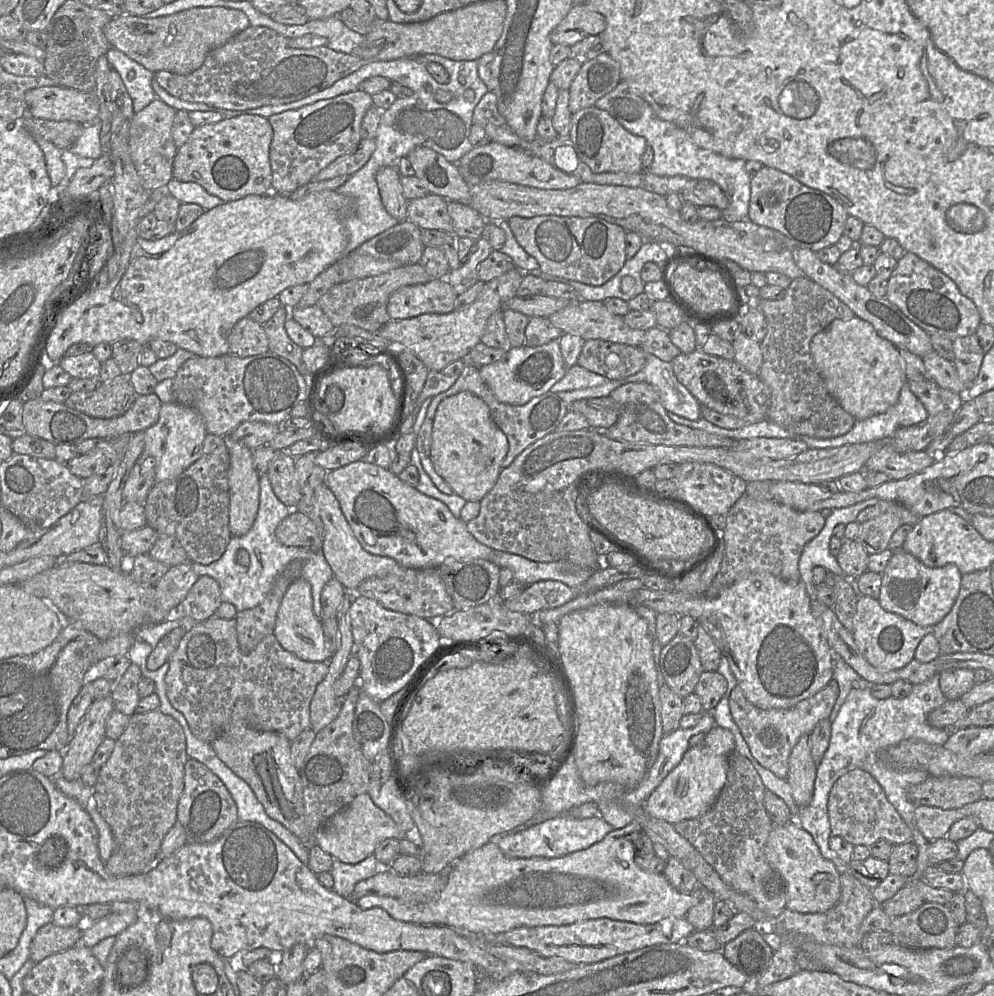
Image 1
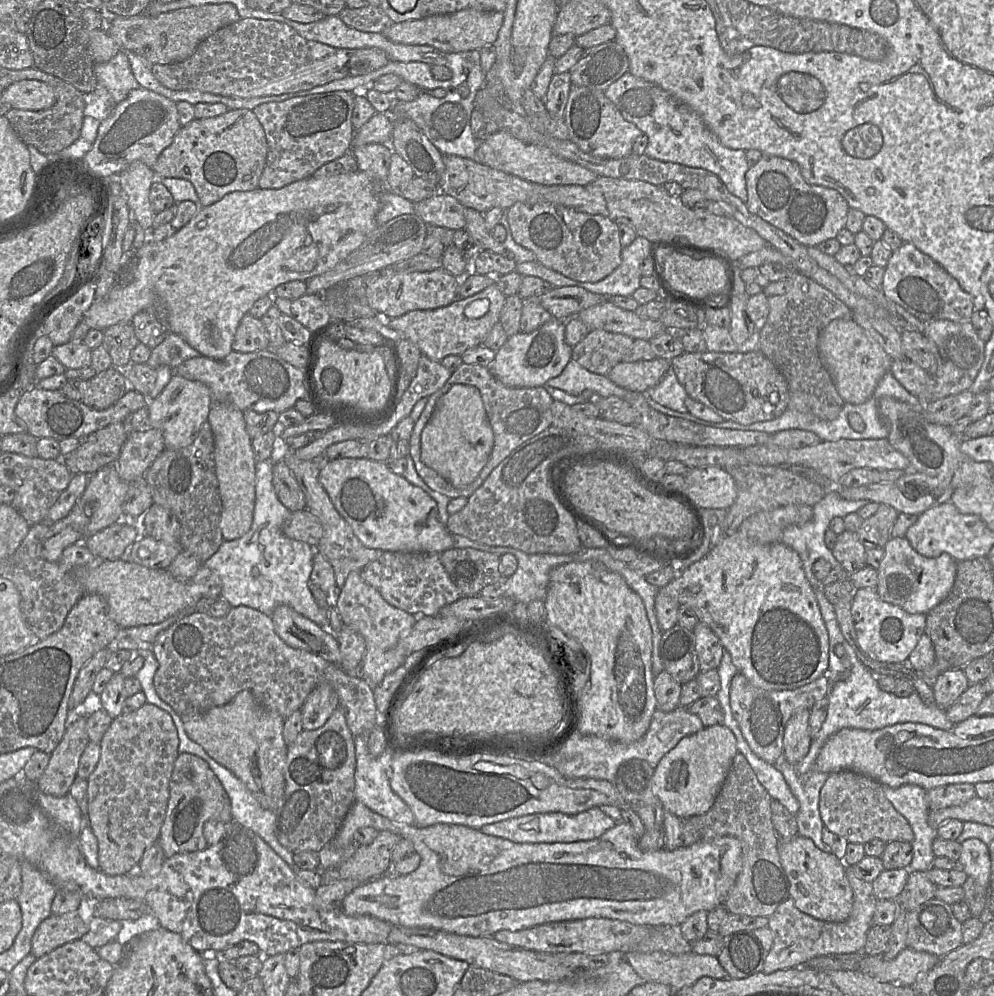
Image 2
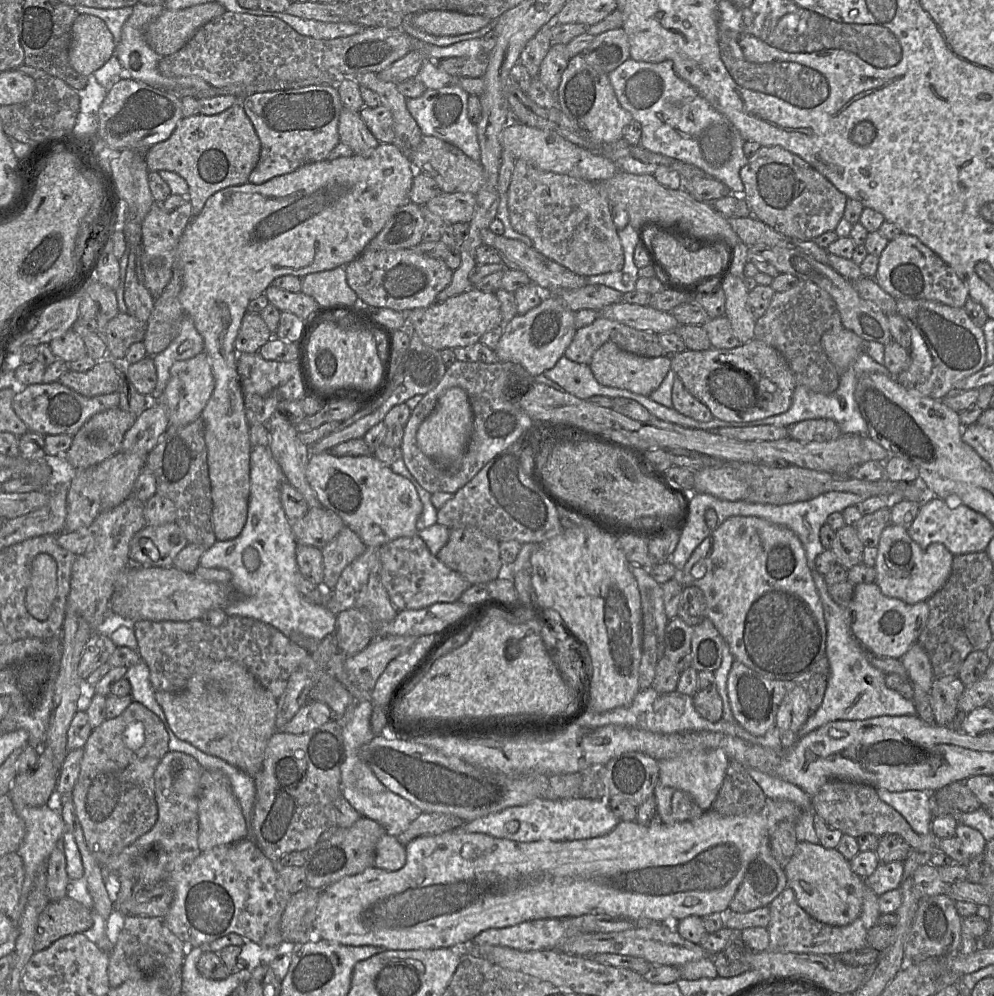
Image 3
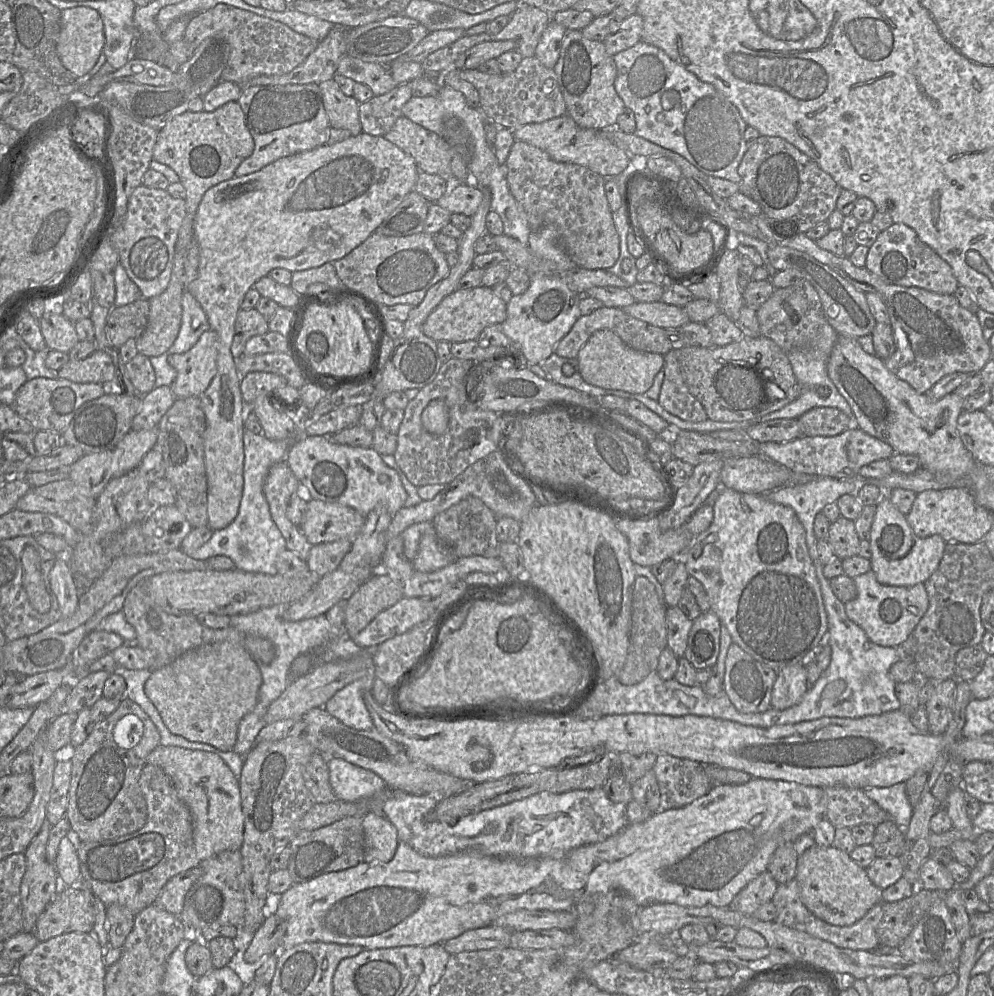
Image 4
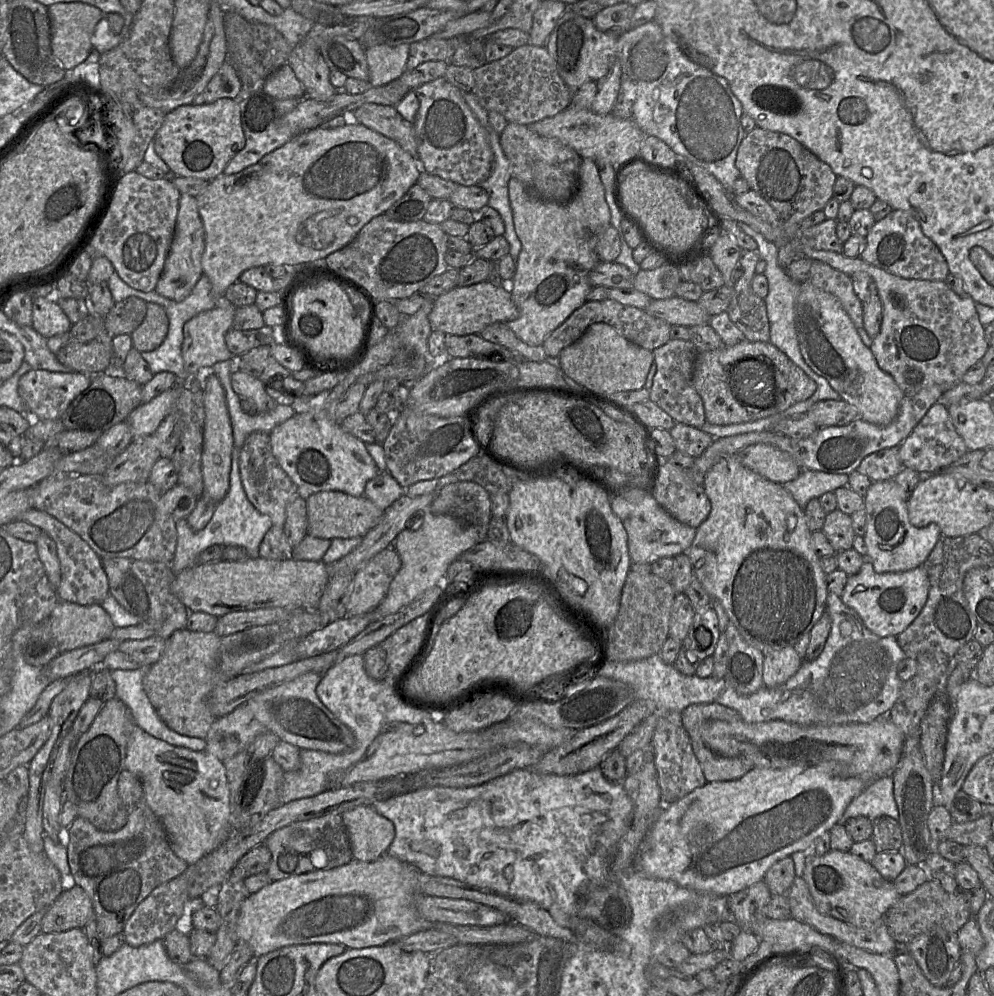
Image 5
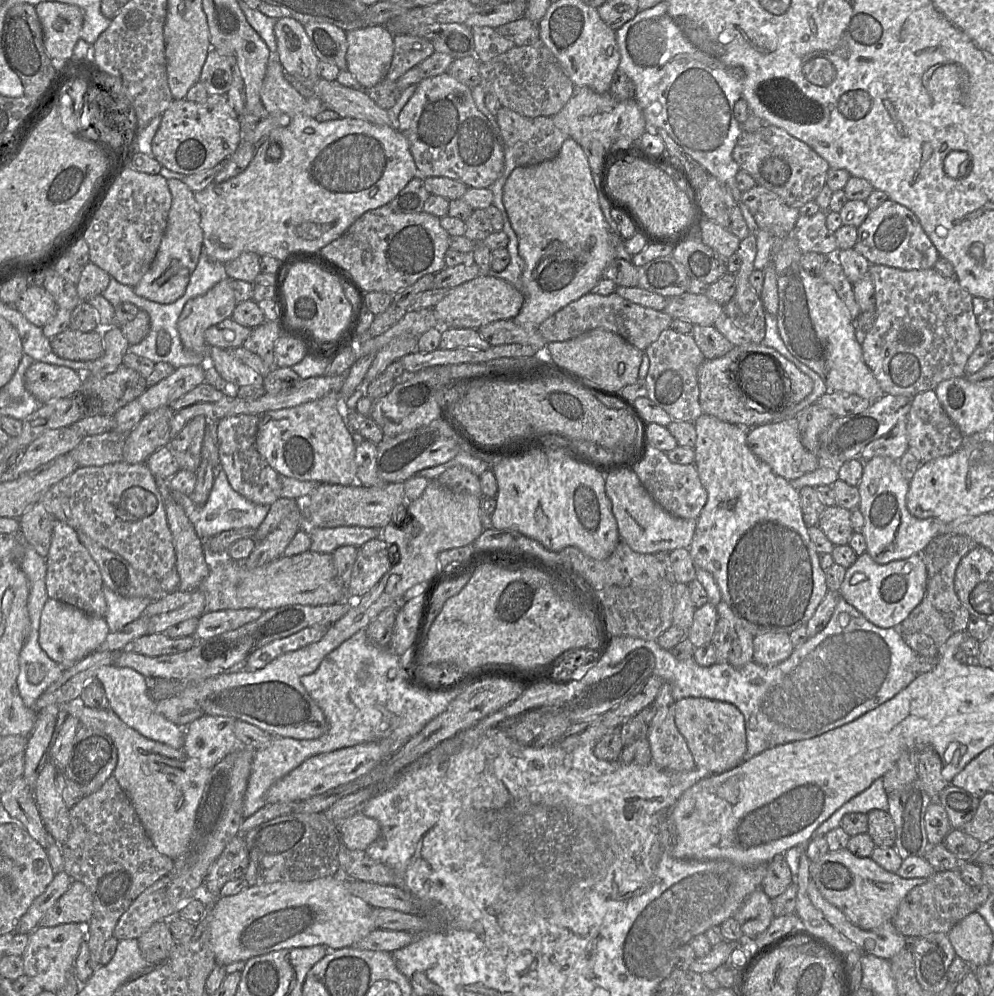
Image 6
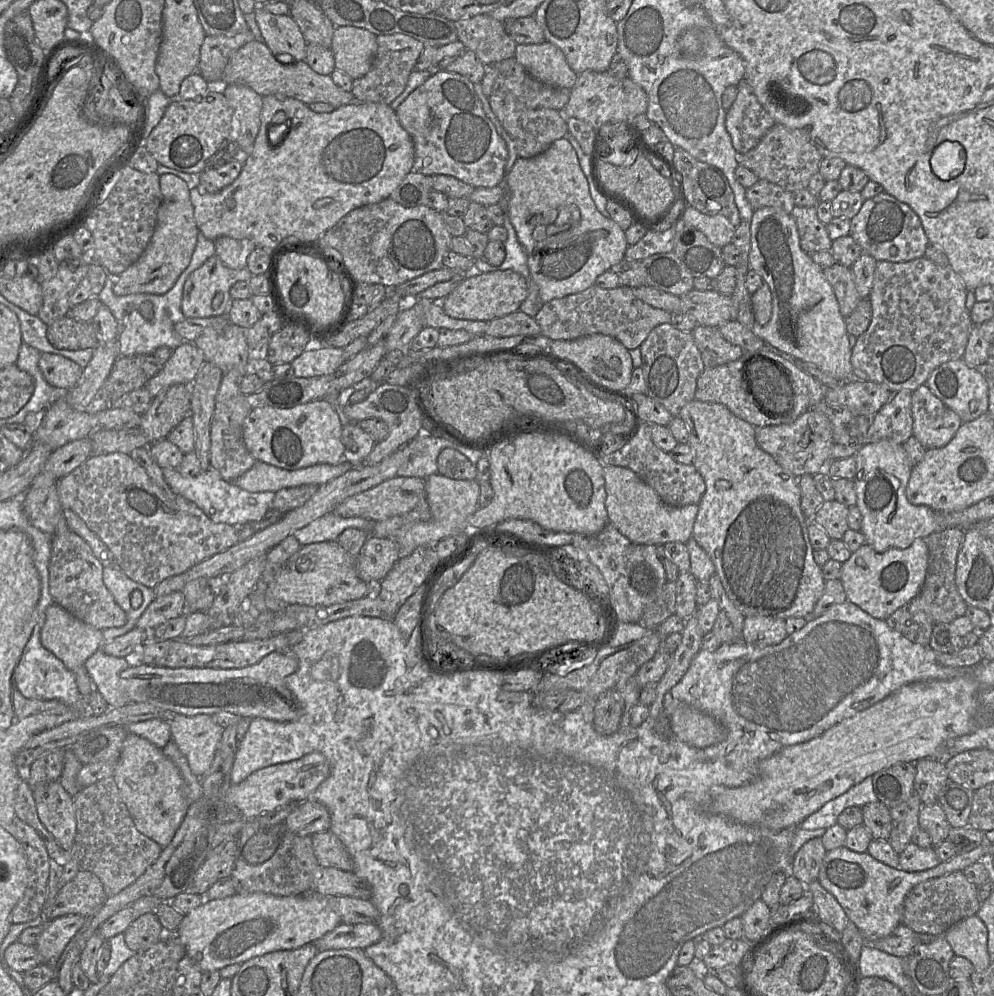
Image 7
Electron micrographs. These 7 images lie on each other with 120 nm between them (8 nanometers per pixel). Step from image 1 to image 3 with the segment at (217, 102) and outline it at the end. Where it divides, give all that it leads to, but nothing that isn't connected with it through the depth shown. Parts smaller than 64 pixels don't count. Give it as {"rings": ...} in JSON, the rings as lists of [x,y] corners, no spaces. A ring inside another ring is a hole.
{"rings":[[[226,11],[201,26],[177,52],[161,58],[158,69],[168,78],[195,76],[214,87],[251,84],[263,80],[297,81],[323,73],[334,76],[354,76],[358,73],[378,73],[415,48],[415,38],[401,28],[365,27],[359,33],[334,39],[315,39],[299,34],[289,24],[274,16],[256,16]]]}

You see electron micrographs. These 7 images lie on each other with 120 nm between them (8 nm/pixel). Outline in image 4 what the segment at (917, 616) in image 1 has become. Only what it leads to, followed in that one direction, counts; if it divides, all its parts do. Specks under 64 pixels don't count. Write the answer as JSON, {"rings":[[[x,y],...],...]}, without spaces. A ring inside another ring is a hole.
{"rings":[[[884,494],[876,505],[870,531],[870,565],[877,581],[888,586],[910,587],[925,581],[938,568],[945,542],[939,535],[916,536],[903,515]]]}

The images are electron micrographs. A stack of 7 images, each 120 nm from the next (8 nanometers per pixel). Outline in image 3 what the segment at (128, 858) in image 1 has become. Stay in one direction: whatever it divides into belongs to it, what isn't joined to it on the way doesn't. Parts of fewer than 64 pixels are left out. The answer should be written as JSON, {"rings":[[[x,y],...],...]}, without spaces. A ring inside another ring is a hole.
{"rings":[[[135,701],[121,715],[102,722],[85,743],[72,800],[86,845],[100,866],[155,825],[154,772],[169,751],[168,743],[160,718]]]}

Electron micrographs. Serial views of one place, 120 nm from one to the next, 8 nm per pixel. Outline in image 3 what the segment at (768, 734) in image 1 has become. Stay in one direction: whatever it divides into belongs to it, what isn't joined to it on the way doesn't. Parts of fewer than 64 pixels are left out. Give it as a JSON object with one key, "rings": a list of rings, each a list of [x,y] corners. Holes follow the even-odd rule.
{"rings":[[[734,660],[727,679],[727,693],[733,716],[748,732],[762,736],[776,726],[776,715],[783,698],[798,684],[803,683],[766,678]]]}

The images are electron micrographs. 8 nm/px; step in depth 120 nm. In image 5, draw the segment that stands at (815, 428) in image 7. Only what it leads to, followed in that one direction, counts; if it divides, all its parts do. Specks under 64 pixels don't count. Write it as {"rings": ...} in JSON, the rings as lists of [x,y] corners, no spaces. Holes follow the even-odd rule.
{"rings":[[[758,443],[738,453],[739,461],[760,476],[778,483],[796,479],[802,472],[792,456],[771,445]]]}

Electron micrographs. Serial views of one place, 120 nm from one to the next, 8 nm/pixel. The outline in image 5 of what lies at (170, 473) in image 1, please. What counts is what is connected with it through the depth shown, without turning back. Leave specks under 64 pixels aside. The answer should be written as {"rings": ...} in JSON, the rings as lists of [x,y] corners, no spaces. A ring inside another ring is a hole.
{"rings":[[[222,300],[213,309],[199,313],[184,324],[182,358],[190,377],[202,375],[204,368],[218,362],[237,358],[230,352],[225,342],[225,335],[233,326],[235,309],[231,303]]]}

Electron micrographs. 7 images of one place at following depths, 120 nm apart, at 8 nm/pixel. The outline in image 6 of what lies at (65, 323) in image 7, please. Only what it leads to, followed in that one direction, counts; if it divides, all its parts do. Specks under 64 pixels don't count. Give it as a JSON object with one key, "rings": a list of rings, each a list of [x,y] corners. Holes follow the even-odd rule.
{"rings":[[[69,327],[49,340],[53,351],[64,359],[93,362],[104,354],[101,330],[81,332]]]}

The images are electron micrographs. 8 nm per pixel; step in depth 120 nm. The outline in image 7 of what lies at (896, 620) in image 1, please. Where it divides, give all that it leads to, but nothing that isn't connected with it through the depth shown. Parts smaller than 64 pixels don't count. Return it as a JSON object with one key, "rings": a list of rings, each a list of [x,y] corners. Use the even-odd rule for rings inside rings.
{"rings":[[[922,538],[915,539],[907,548],[891,548],[881,553],[864,543],[842,563],[840,580],[848,601],[874,618],[886,620],[920,593],[927,567],[928,546]]]}

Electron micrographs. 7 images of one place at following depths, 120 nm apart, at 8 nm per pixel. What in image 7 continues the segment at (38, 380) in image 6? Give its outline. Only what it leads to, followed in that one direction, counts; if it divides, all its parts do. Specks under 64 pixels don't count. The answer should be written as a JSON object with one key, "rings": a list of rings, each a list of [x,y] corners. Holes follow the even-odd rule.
{"rings":[[[40,353],[38,365],[45,380],[59,393],[75,387],[83,372],[77,363],[59,354]]]}

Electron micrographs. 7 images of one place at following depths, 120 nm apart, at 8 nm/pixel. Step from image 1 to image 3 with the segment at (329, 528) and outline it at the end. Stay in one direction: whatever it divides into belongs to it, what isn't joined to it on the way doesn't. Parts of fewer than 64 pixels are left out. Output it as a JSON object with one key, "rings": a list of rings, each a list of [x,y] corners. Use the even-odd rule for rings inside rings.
{"rings":[[[275,417],[267,424],[270,432],[269,448],[280,465],[285,480],[303,495],[309,508],[323,508],[323,504],[307,481],[306,469],[310,452],[308,446],[299,439],[295,426],[284,418]],[[345,525],[332,541],[321,548],[324,572],[322,587],[333,590],[345,567],[366,549],[358,534]]]}

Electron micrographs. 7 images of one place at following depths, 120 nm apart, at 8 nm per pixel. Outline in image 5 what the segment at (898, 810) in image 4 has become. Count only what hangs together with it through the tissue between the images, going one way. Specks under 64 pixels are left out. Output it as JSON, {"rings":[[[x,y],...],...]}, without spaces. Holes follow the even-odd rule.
{"rings":[[[885,776],[870,782],[864,790],[852,800],[843,813],[839,824],[857,816],[864,816],[871,821],[880,816],[890,816],[898,820],[899,813],[893,795],[893,778]]]}

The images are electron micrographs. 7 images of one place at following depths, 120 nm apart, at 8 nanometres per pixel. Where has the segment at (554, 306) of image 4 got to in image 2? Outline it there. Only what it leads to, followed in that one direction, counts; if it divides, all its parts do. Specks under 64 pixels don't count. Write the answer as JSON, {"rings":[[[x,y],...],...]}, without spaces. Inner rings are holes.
{"rings":[[[552,316],[551,320],[530,333],[519,332],[508,337],[488,367],[492,375],[512,388],[544,386],[549,379],[560,375],[572,353],[572,347],[565,342],[565,321]]]}

